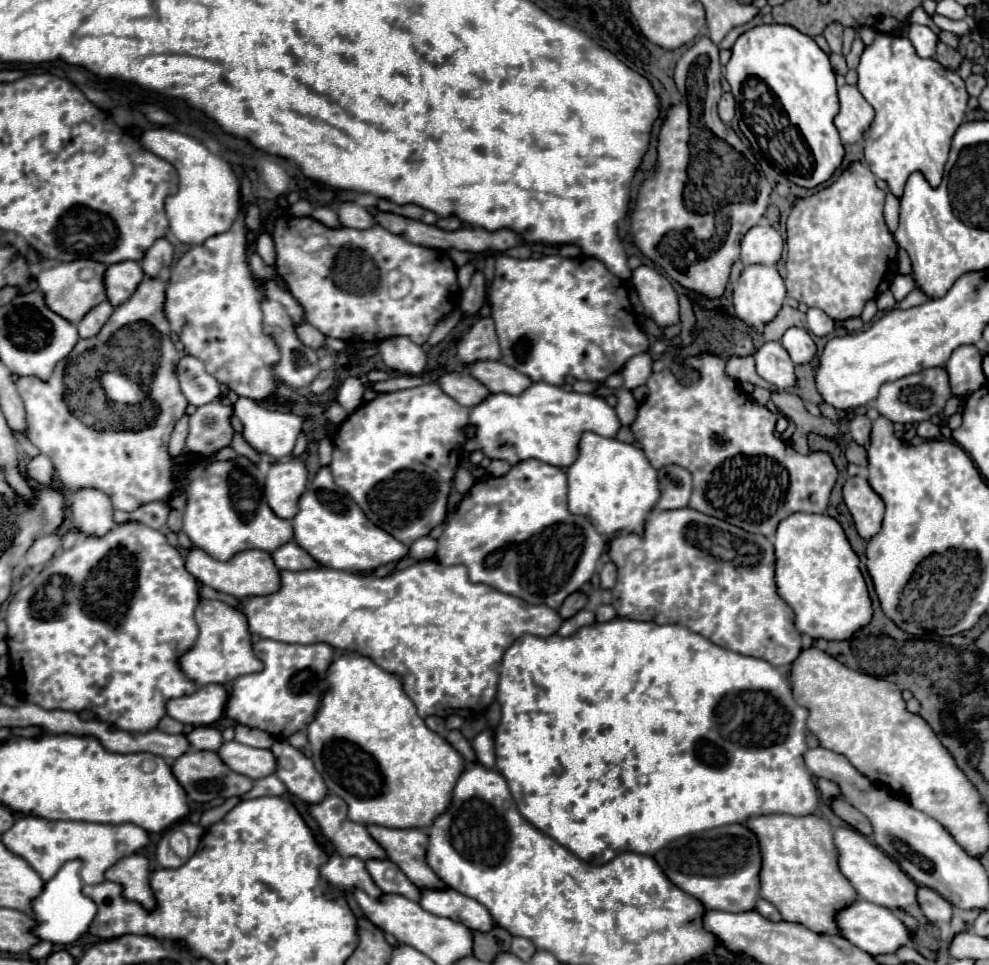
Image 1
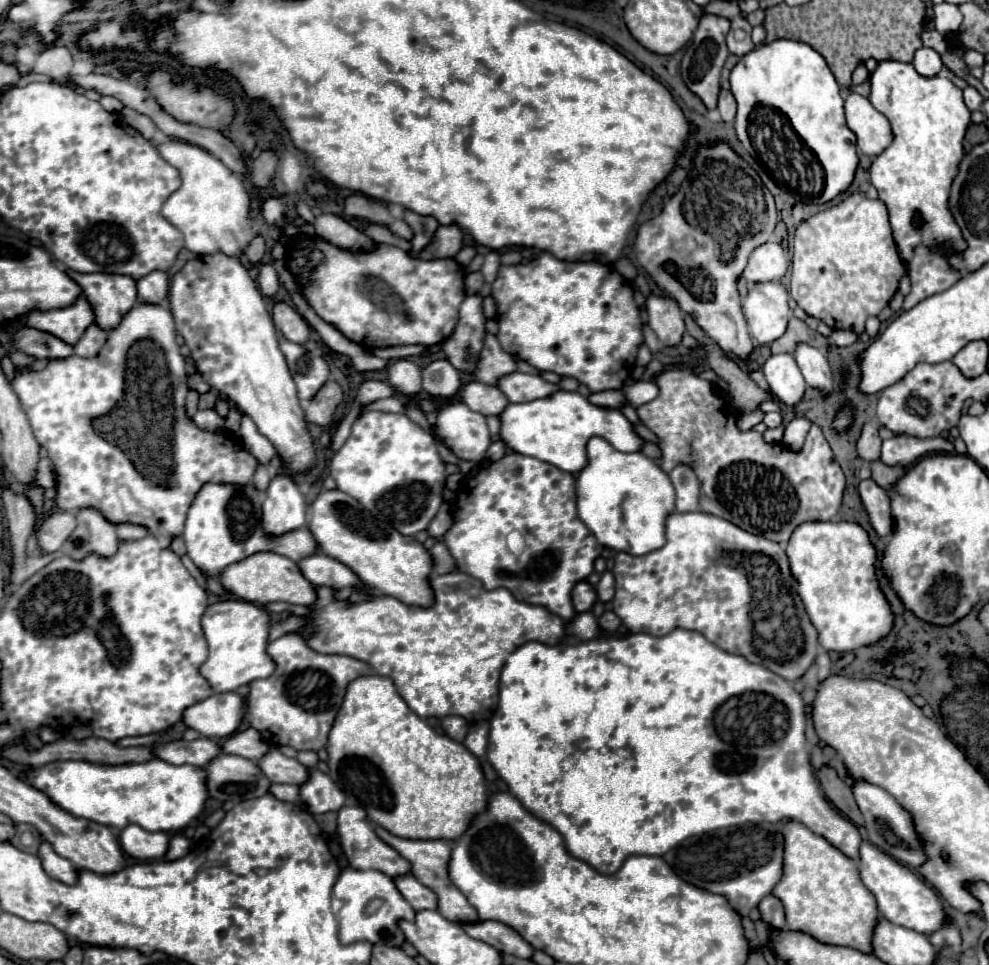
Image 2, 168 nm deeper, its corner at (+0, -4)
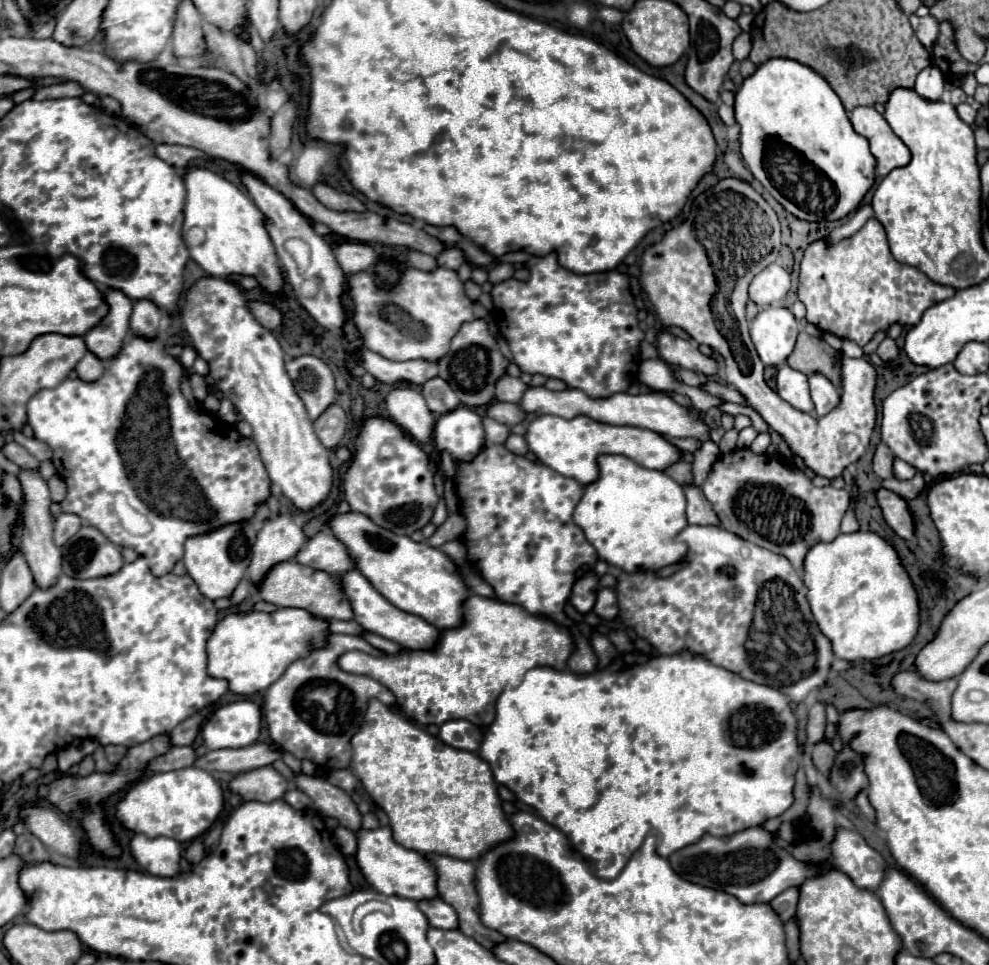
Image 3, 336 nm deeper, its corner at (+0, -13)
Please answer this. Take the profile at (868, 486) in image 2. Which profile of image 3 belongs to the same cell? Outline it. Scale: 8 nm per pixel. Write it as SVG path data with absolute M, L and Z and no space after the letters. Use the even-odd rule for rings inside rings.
M879 489L875 493L877 503L881 507L885 523L893 529L893 533L901 539L911 539L913 537L913 521L907 511L907 503L893 491Z

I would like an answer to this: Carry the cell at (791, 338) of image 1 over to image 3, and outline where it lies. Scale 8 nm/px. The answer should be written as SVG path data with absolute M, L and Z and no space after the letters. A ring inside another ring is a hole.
M811 373L809 387L811 387L811 399L815 403L815 413L819 417L827 415L839 403L839 389L825 375Z

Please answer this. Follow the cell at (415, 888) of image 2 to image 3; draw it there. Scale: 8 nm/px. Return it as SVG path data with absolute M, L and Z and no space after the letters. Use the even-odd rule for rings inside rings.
M441 897L419 901L419 909L425 913L425 917L429 919L429 925L431 927L457 929L457 913Z

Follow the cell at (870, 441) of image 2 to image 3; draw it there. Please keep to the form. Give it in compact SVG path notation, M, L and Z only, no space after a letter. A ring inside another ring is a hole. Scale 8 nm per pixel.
M879 443L875 447L875 455L873 455L873 471L875 471L875 475L881 477L881 479L893 477L891 465L893 465L893 451L885 443Z

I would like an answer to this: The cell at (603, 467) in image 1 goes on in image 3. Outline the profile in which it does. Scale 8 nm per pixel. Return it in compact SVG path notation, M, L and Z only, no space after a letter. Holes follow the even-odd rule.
M599 455L599 477L585 487L585 493L575 507L573 519L583 529L589 543L595 547L597 555L609 565L621 571L639 571L639 569L661 569L673 565L685 555L685 545L677 545L675 537L687 525L685 519L685 495L677 481L667 477L663 471L653 471L637 465L635 461L623 455Z

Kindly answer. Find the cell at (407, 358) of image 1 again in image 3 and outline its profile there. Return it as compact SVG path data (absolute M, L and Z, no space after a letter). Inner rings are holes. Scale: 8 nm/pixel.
M395 387L387 399L387 411L389 417L401 425L415 441L427 443L433 433L435 417L429 411L423 395L415 391L413 387Z

